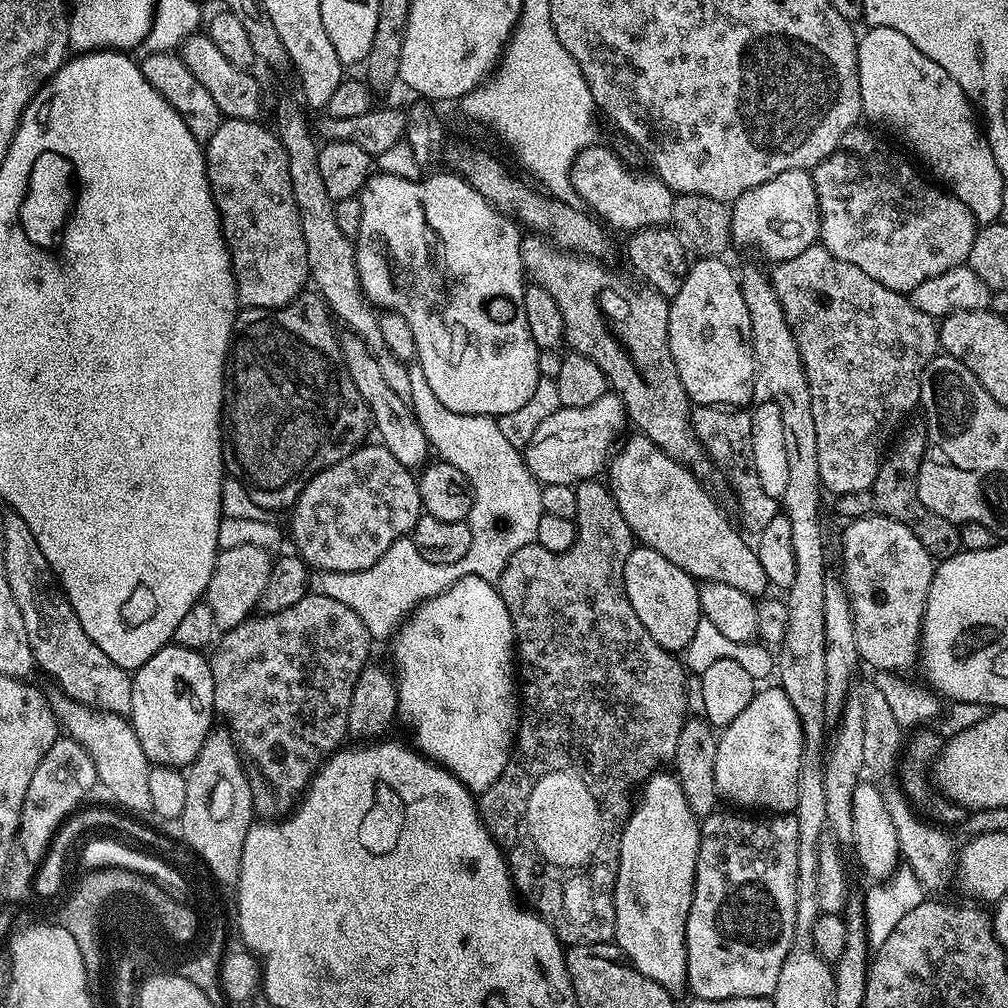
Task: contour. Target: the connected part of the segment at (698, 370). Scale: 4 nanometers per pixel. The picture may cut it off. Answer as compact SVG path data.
M700 258L689 267L682 290L668 306L668 345L689 401L696 406L748 406L753 403L756 359L752 349L750 310L742 298L740 277L724 258Z

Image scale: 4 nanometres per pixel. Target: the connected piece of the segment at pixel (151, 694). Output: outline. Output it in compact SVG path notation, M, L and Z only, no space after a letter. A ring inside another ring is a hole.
M175 642L158 650L154 658L147 660L132 676L132 711L130 721L134 734L138 736L145 756L153 765L183 769L195 760L202 750L214 723L214 678L209 657L203 651L184 648Z

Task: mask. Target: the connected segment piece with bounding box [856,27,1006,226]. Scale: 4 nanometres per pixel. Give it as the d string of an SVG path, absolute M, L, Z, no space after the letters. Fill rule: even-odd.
M869 27L867 31L865 36L859 37L856 45L863 115L869 116L876 124L893 128L932 167L933 174L937 176L935 179L968 207L977 225L997 223L1001 219L1002 190L1006 185L1002 182L998 162L994 162L994 154L973 101L969 100L962 86L958 86L958 82L954 82L954 78L950 78L950 74L946 74L938 62L926 58L926 54L922 54L922 50L918 50L918 46L914 46L906 34L898 34L898 30L893 28Z

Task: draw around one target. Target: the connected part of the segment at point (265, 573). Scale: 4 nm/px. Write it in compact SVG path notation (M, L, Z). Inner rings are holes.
M254 544L234 546L217 553L213 573L210 574L204 595L205 603L214 614L217 629L227 630L238 626L255 611L262 590L266 588L266 582L269 581L272 561L269 551Z

